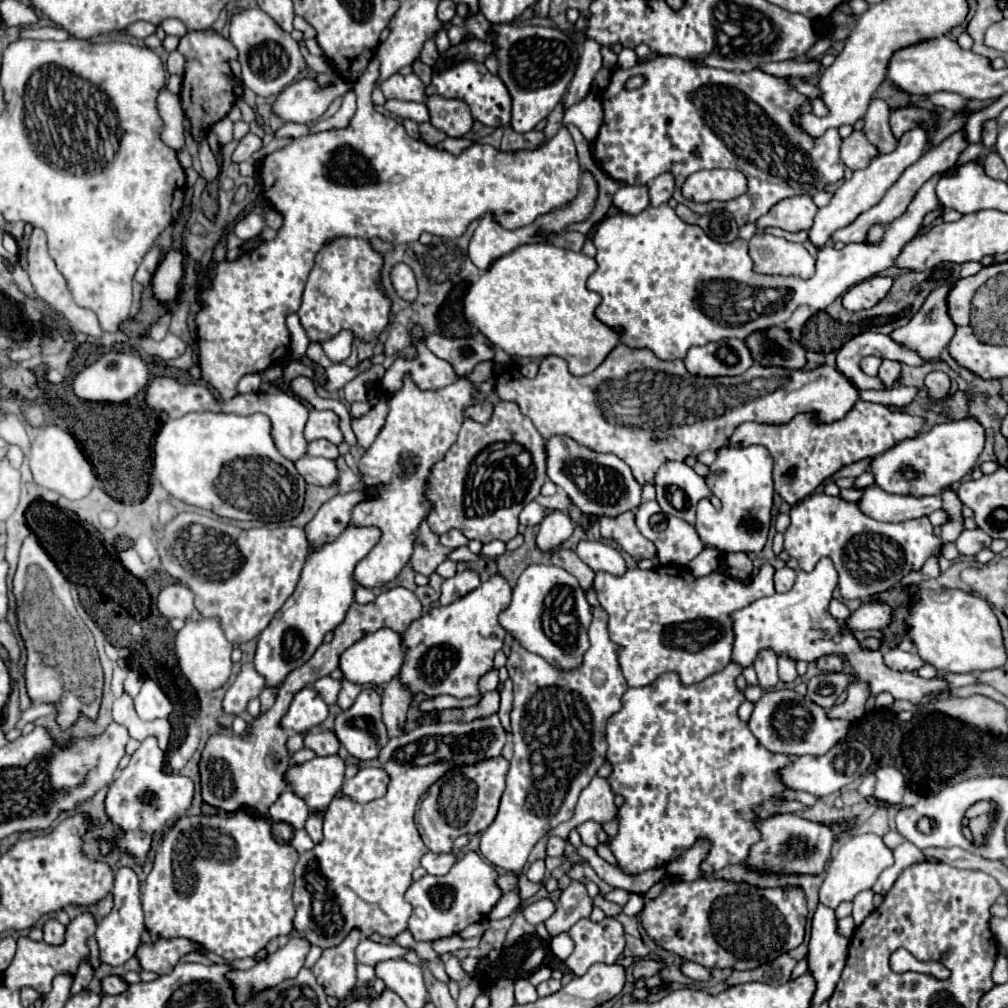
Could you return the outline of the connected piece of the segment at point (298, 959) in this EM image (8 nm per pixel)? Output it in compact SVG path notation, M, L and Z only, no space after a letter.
M291 938L287 946L269 954L265 960L257 962L251 970L231 970L225 980L233 988L233 998L237 1004L247 1004L259 992L277 986L283 980L295 978L303 968L305 956L309 952L309 942L303 938Z

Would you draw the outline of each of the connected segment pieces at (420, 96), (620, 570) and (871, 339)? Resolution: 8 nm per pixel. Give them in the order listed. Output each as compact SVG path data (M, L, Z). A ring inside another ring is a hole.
M393 74L389 80L381 84L381 92L385 98L405 100L405 102L425 102L425 84L417 74Z
M579 542L577 556L593 572L609 572L613 576L623 576L627 572L627 566L621 554L615 548L601 542Z
M865 330L863 334L853 336L839 352L837 352L837 368L849 378L853 380L853 384L857 384L861 390L881 390L885 388L883 382L879 382L879 378L871 378L861 370L861 360L865 356L879 356L879 358L889 358L889 360L899 360L903 364L909 366L919 366L923 364L923 360L917 354L911 354L911 350L907 350L905 346L899 346L897 342L893 342L889 336L885 334L877 334L877 332L869 332Z

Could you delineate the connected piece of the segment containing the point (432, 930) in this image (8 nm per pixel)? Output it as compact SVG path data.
M475 852L465 854L461 860L445 876L425 874L421 880L415 880L407 890L405 898L413 906L413 914L409 918L409 932L417 942L433 942L445 936L459 934L469 924L475 924L491 912L491 908L501 898L499 888L495 886L497 870L477 856Z

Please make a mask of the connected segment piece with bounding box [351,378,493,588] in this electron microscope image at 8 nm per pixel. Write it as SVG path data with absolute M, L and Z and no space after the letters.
M409 378L403 380L401 392L391 398L391 408L383 430L379 432L373 446L359 460L359 470L363 474L363 484L367 492L375 492L373 500L361 502L353 510L351 526L377 526L381 530L381 540L375 548L355 566L353 580L365 588L381 588L395 580L403 566L413 554L413 540L419 522L429 514L431 504L425 500L425 480L427 470L447 454L455 442L461 424L463 408L489 398L493 394L493 380L475 388L467 380L459 380L439 392L419 390Z

